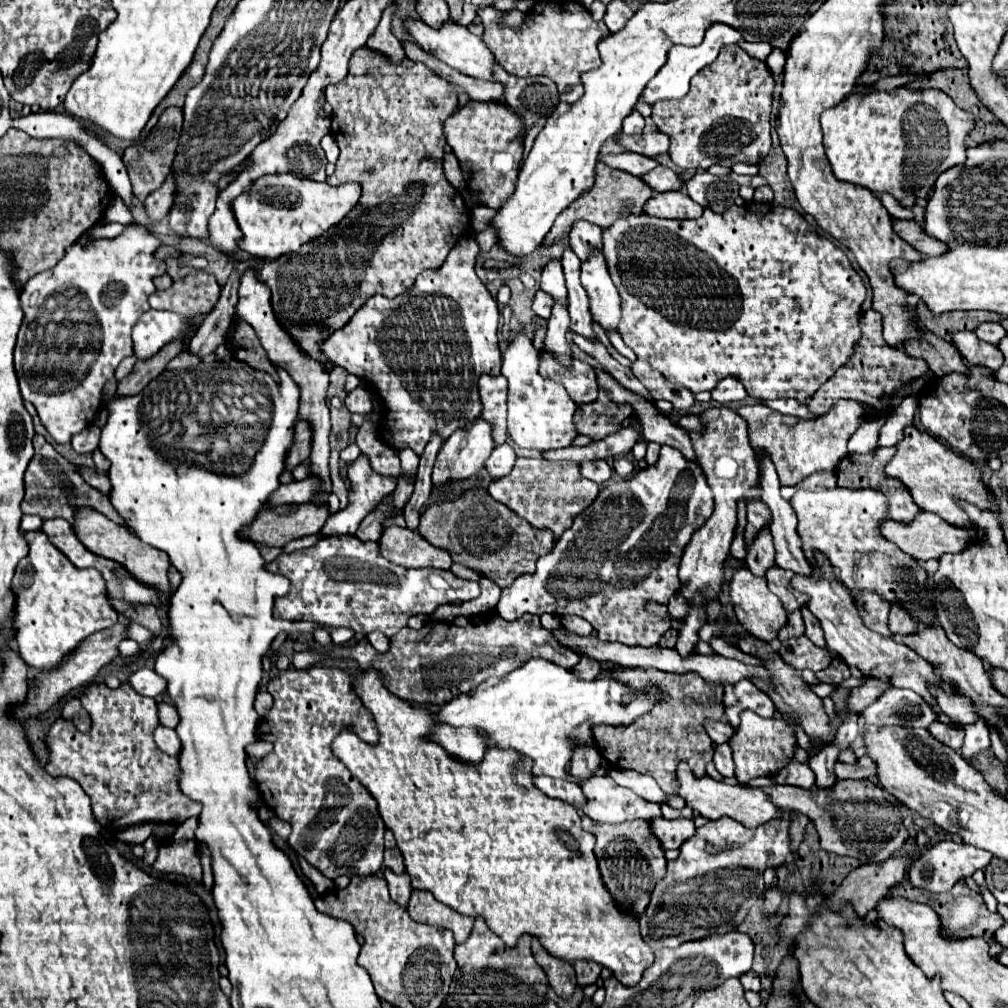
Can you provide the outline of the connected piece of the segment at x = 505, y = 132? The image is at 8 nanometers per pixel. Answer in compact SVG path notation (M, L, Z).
M469 100L445 120L447 144L459 158L469 190L479 192L479 198L475 196L479 204L499 210L513 196L517 168L523 160L523 142L517 142L517 134L521 134L521 122L505 104L495 100Z

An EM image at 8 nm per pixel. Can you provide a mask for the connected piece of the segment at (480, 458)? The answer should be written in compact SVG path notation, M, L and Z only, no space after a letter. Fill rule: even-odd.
M477 418L469 428L453 432L441 446L435 466L433 466L433 484L445 484L451 480L465 480L475 476L483 466L485 460L491 456L495 448L493 440L493 426L485 418Z

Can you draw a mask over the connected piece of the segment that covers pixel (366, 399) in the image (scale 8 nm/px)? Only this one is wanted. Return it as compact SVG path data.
M357 386L355 390L351 390L345 398L345 406L353 412L353 414L367 414L373 410L373 398L371 398L371 392L367 388L361 388Z

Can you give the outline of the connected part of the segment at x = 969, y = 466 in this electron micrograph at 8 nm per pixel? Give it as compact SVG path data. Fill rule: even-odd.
M907 426L903 432L905 432L905 436L895 444L895 454L889 460L889 464L885 466L885 474L901 480L907 486L913 502L921 510L939 514L945 522L959 526L959 528L969 526L969 518L955 504L953 498L961 498L975 506L995 510L995 502L993 502L987 486L981 482L981 470L971 460L957 456L947 446L937 442L931 434L921 432L915 426Z

